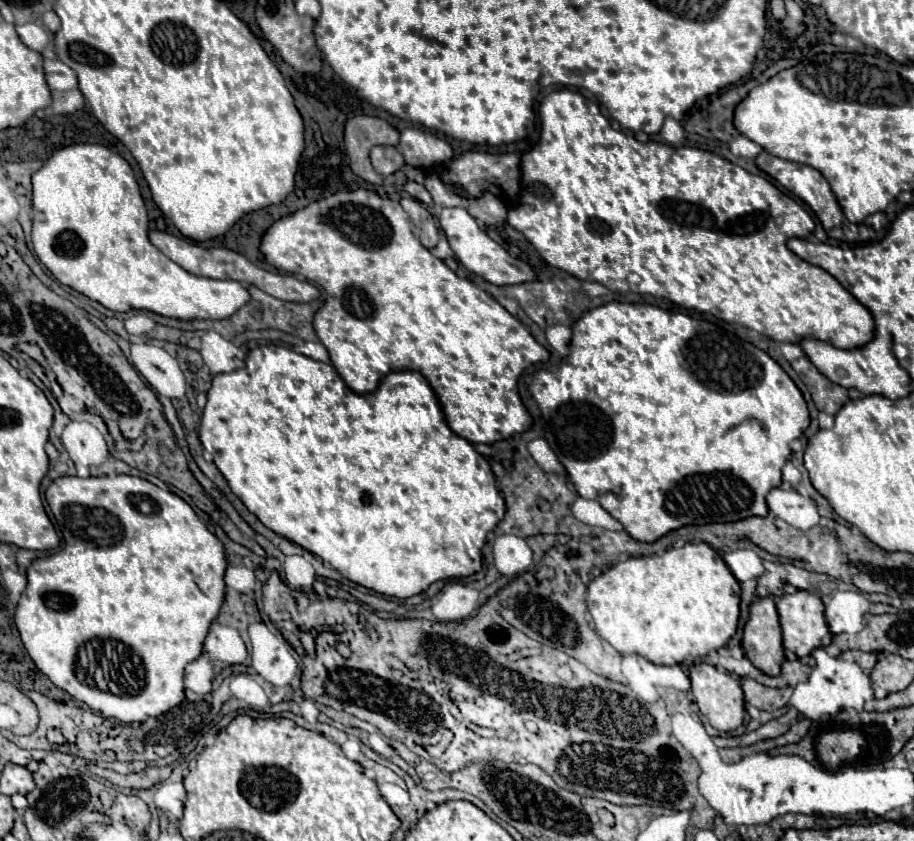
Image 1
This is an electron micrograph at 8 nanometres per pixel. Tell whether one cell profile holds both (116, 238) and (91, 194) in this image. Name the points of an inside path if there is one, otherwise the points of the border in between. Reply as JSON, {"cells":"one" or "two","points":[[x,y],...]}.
{"cells":"one","points":[[105,210]]}

